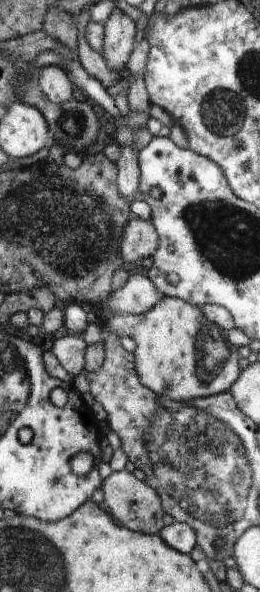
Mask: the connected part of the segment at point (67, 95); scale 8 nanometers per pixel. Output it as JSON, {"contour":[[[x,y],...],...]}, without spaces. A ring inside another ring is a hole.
{"contour":[[[56,64],[44,67],[38,84],[47,100],[55,103],[55,105],[67,103],[67,101],[74,97],[74,83],[71,83],[65,71]]]}

